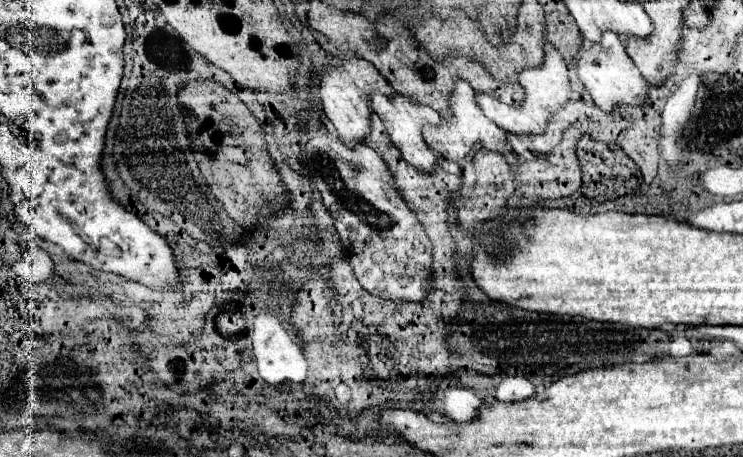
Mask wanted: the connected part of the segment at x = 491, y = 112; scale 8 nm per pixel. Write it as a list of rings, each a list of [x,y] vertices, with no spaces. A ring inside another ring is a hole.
[[[546,44],[544,64],[540,68],[520,72],[518,82],[526,92],[526,100],[520,108],[510,108],[508,104],[502,104],[502,102],[498,102],[486,94],[480,94],[480,92],[476,94],[476,102],[480,104],[484,114],[490,120],[494,120],[506,132],[512,132],[512,134],[544,134],[550,118],[572,98],[572,88],[570,88],[570,80],[568,80],[568,66],[566,66],[564,58],[560,56],[560,52],[552,44]]]

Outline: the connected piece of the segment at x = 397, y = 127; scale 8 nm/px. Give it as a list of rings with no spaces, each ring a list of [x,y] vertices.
[[[374,94],[372,96],[372,108],[374,112],[378,112],[378,118],[384,122],[386,126],[386,132],[390,136],[390,142],[400,150],[402,158],[414,166],[416,170],[420,172],[426,172],[426,174],[432,174],[434,168],[438,166],[438,156],[428,148],[428,144],[424,142],[424,136],[422,136],[422,126],[424,124],[430,124],[430,126],[440,126],[440,116],[436,110],[424,106],[424,104],[414,104],[412,100],[406,100],[406,96],[400,96],[400,94],[394,94],[392,98],[386,98],[382,94]]]

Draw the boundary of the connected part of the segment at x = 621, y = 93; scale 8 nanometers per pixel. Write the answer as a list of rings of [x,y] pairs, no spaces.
[[[606,32],[606,36],[602,36],[602,44],[582,44],[578,52],[576,72],[594,98],[596,106],[604,112],[614,112],[614,108],[618,106],[646,106],[648,102],[648,84],[644,76],[626,54],[622,40],[612,32]]]

